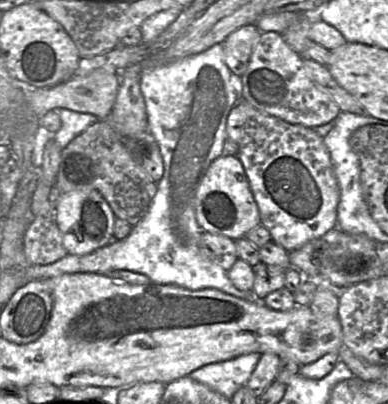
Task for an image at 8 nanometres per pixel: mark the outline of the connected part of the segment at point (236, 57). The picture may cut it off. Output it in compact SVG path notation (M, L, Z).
M246 24L224 40L224 62L233 75L241 77L245 72L260 33L255 25Z

